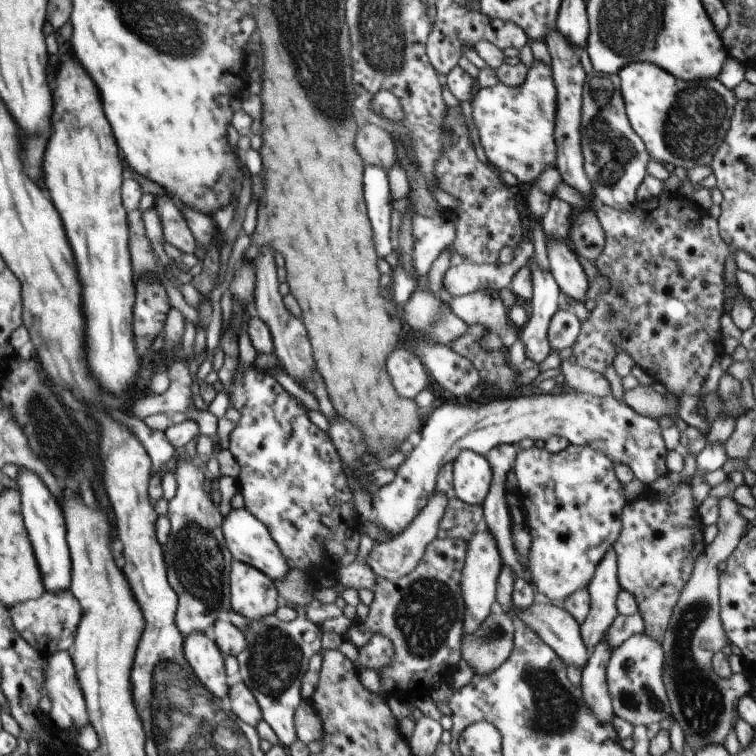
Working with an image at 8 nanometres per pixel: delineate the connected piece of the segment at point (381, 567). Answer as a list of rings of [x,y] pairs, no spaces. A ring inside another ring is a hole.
[[[435,492],[429,498],[428,504],[422,508],[422,511],[408,524],[408,528],[404,532],[400,532],[396,537],[382,544],[376,544],[370,556],[368,556],[368,566],[372,568],[372,572],[376,577],[386,578],[386,580],[398,580],[402,576],[406,576],[416,568],[418,562],[424,556],[426,546],[437,538],[438,524],[446,512],[448,506],[448,496],[442,492]]]

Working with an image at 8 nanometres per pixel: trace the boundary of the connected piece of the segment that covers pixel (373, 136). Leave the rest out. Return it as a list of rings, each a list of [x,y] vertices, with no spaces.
[[[372,124],[359,127],[354,138],[365,166],[380,166],[389,171],[396,162],[395,144],[391,136]]]

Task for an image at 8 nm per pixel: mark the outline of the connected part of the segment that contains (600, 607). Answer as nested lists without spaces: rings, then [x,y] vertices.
[[[611,547],[602,561],[596,566],[594,576],[588,584],[590,611],[586,620],[580,624],[581,638],[591,654],[602,640],[606,628],[619,616],[616,600],[621,592],[617,580],[616,552]]]

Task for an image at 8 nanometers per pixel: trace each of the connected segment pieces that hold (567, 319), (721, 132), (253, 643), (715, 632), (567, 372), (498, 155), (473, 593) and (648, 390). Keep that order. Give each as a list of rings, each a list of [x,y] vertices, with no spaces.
[[[558,310],[548,326],[548,342],[554,351],[572,347],[580,333],[580,320],[572,310]]]
[[[630,62],[617,75],[620,78],[620,90],[630,126],[644,142],[651,159],[660,163],[668,162],[674,167],[680,166],[684,169],[694,168],[699,164],[711,165],[730,129],[731,118],[738,102],[734,90],[729,90],[716,78],[700,81],[679,80],[664,68],[650,62]]]
[[[270,614],[262,620],[248,619],[248,630],[243,633],[246,648],[236,656],[242,682],[256,698],[262,719],[274,730],[279,744],[289,748],[297,740],[295,713],[303,702],[300,684],[309,668],[310,658],[321,653],[323,632],[306,616],[282,622],[275,614]]]
[[[732,496],[718,499],[718,536],[712,544],[706,545],[704,552],[696,558],[692,576],[680,594],[668,629],[661,640],[665,661],[664,686],[670,700],[671,718],[678,722],[684,732],[685,742],[694,752],[700,752],[704,746],[708,748],[712,744],[724,746],[736,719],[735,705],[740,698],[752,692],[750,682],[745,677],[724,680],[716,676],[711,666],[714,656],[729,644],[720,622],[717,566],[721,561],[727,561],[738,547],[740,538],[746,534],[748,524],[748,521],[740,516],[739,504]]]
[[[568,359],[561,362],[560,368],[564,382],[577,392],[592,394],[598,398],[611,395],[610,383],[603,374],[582,368],[578,364],[570,364]]]
[[[534,60],[526,80],[522,86],[506,86],[498,83],[493,87],[482,87],[475,96],[472,96],[467,105],[469,124],[473,129],[473,136],[478,137],[478,142],[490,166],[501,174],[512,173],[519,182],[534,184],[538,176],[548,168],[556,167],[556,144],[554,142],[554,122],[556,121],[556,88],[552,80],[550,66],[544,62]]]
[[[488,529],[474,534],[472,539],[467,542],[467,554],[460,580],[462,598],[465,603],[463,633],[471,634],[476,632],[478,626],[490,616],[490,612],[494,611],[494,606],[497,603],[497,580],[502,566],[500,554],[498,554],[498,548],[496,548],[496,540],[488,532]]]
[[[639,385],[624,392],[624,403],[637,414],[659,421],[662,416],[678,418],[678,398],[672,392],[660,394],[652,385]]]

